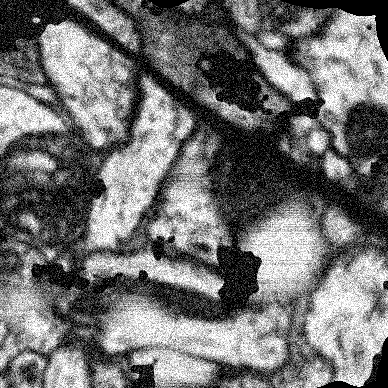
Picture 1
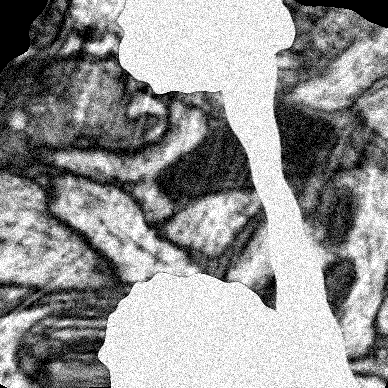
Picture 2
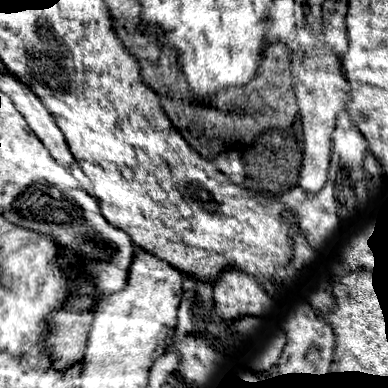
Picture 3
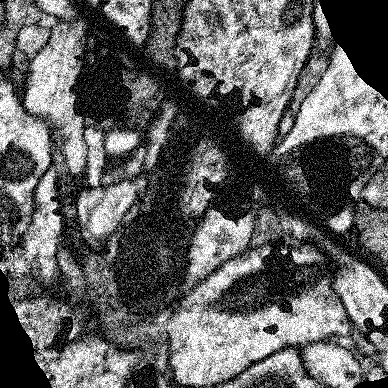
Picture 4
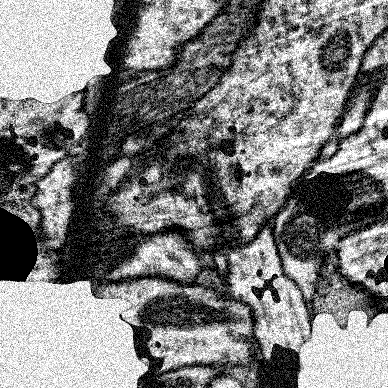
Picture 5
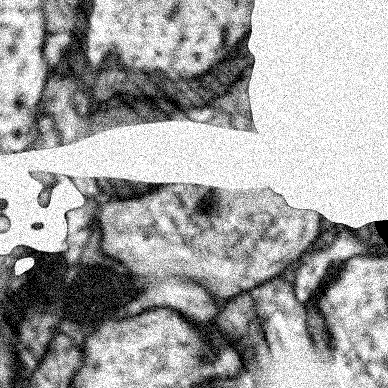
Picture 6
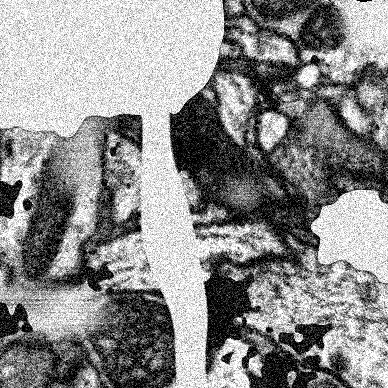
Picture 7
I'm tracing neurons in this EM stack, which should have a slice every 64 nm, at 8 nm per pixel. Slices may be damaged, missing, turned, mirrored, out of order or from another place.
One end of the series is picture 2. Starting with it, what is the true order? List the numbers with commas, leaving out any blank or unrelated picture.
2, 1, 7, 4, 5, 3, 6

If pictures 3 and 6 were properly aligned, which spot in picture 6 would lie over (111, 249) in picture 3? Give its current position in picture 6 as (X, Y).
(312, 268)

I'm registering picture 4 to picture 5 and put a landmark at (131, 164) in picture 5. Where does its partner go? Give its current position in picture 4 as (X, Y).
(157, 163)

